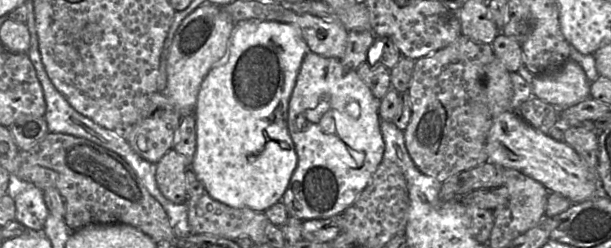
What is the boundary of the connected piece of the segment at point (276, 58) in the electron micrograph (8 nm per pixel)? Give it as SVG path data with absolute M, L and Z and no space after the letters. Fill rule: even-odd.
M239 21L229 40L229 58L204 79L194 115L197 144L192 170L215 200L237 209L266 211L282 198L298 156L288 129L289 100L306 54L311 52L298 28L274 21Z

